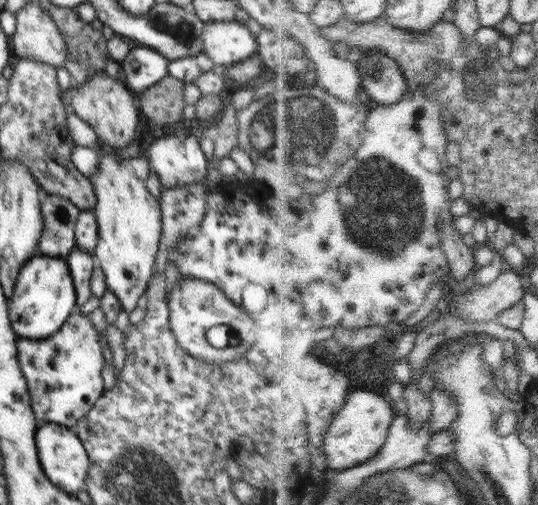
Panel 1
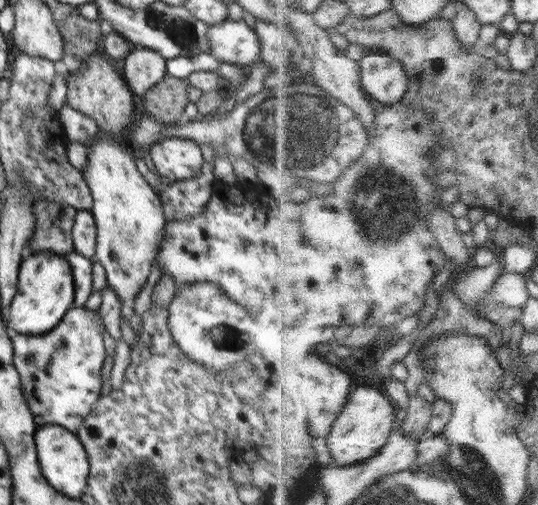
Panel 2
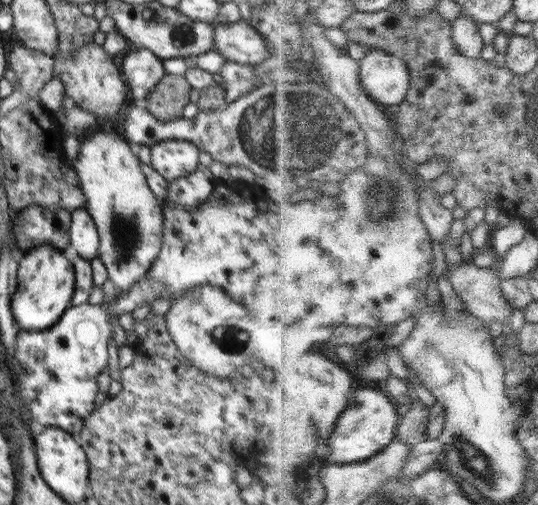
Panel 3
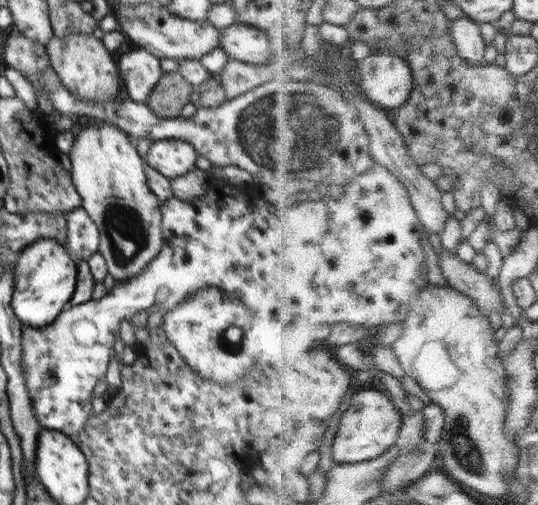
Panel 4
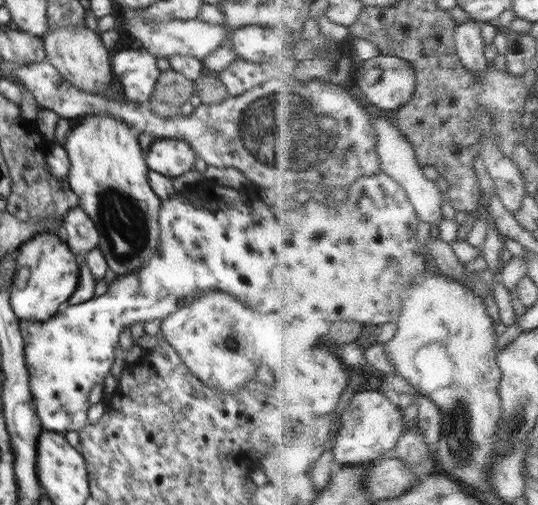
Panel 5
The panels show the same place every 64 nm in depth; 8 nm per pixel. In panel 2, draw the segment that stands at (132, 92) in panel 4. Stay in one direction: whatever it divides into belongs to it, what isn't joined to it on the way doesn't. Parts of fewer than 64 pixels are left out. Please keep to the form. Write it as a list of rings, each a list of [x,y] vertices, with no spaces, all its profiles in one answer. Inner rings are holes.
[[[147,48],[130,51],[124,58],[123,79],[134,94],[143,94],[167,75],[167,60]]]

